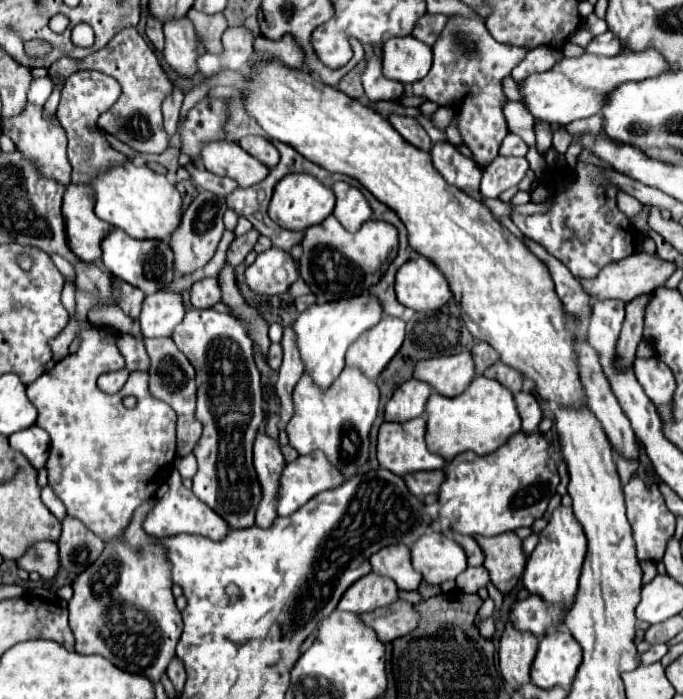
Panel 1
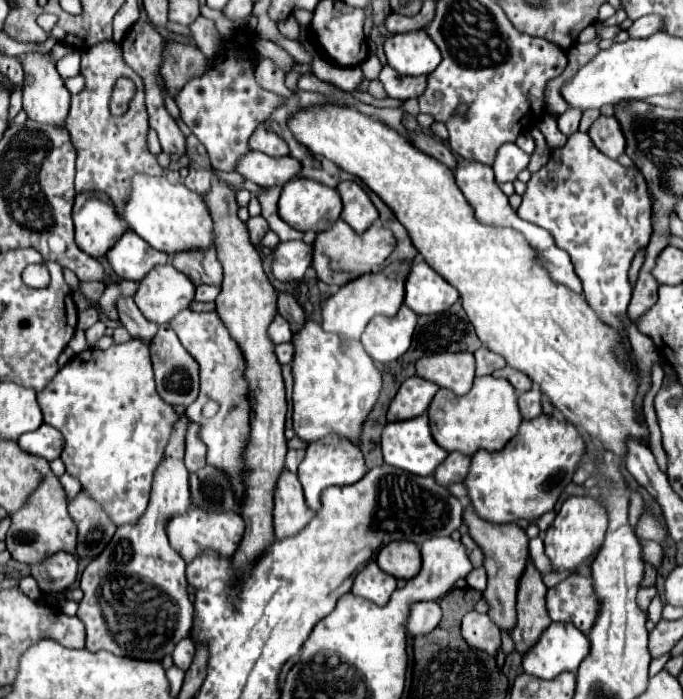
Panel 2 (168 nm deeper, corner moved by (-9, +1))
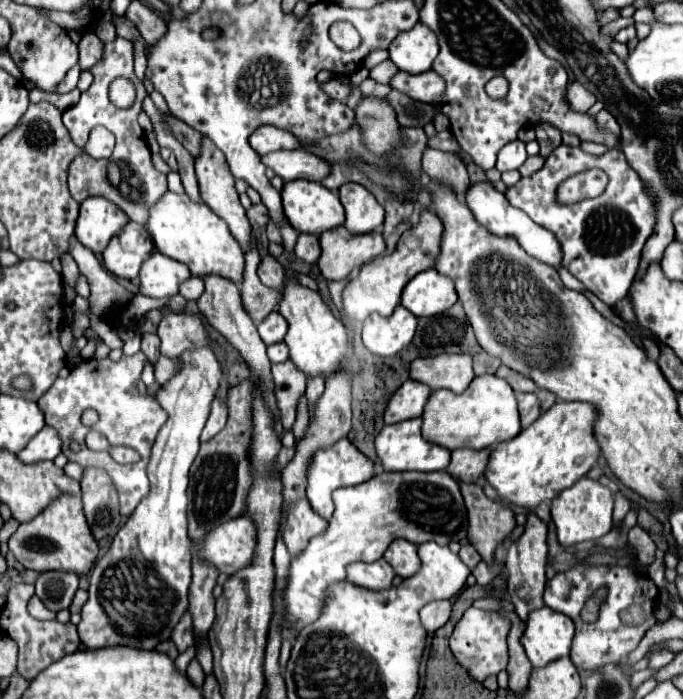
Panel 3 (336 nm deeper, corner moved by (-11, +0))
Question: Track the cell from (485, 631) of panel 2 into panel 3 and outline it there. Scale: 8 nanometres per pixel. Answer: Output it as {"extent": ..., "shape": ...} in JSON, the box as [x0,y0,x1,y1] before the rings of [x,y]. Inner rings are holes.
{"extent":[450,608,510,682],"shape":[[[470,608],[460,622],[454,628],[454,634],[450,636],[450,648],[456,656],[456,660],[468,668],[470,676],[478,682],[482,682],[490,674],[498,674],[508,664],[508,646],[506,636],[510,630],[510,622],[500,618],[498,612],[486,612],[478,608]]]}

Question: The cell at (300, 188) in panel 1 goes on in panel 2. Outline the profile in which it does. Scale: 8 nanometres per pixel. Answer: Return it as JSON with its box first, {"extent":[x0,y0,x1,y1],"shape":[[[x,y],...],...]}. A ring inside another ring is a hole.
{"extent":[278,177,342,233],"shape":[[[296,177],[296,179],[292,179],[284,185],[284,191],[282,191],[280,201],[278,201],[278,213],[296,231],[302,231],[302,233],[304,231],[316,231],[316,233],[320,233],[320,231],[330,229],[340,219],[342,201],[340,201],[340,195],[338,195],[336,189],[326,187],[326,185],[312,181],[312,179]]]}

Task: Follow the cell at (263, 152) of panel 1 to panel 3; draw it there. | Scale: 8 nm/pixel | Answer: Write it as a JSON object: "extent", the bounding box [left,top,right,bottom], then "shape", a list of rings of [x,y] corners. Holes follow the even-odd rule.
{"extent":[250,126,298,156],"shape":[[[260,126],[250,136],[250,146],[262,156],[274,150],[294,150],[298,148],[298,140],[288,130],[282,130],[276,126]]]}

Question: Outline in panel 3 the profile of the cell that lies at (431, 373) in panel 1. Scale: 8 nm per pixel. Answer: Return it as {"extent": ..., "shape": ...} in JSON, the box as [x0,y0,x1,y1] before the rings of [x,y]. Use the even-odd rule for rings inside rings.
{"extent":[410,354,474,394],"shape":[[[440,354],[434,358],[416,358],[410,364],[410,378],[428,384],[432,390],[448,388],[462,394],[474,378],[472,356]]]}

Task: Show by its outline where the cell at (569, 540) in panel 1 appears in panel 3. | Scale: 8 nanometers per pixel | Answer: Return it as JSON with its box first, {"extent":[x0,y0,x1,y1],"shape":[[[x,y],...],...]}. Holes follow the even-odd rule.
{"extent":[552,476,614,548],"shape":[[[586,476],[580,478],[574,486],[566,488],[558,498],[552,500],[552,520],[556,524],[560,546],[570,548],[580,542],[598,540],[604,534],[608,534],[612,530],[612,506],[614,506],[614,496],[610,488]]]}

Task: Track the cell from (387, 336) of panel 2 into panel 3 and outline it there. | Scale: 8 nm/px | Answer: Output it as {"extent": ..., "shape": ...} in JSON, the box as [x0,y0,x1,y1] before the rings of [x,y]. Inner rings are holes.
{"extent":[362,306,418,356],"shape":[[[398,306],[388,318],[380,314],[370,314],[362,326],[362,342],[376,356],[396,356],[412,342],[416,322],[418,318],[404,306]]]}

